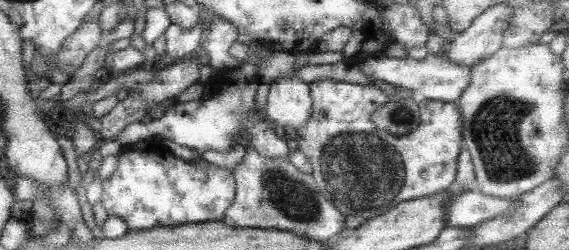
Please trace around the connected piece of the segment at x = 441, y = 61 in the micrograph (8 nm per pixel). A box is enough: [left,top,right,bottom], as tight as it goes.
[360,34,471,103]

